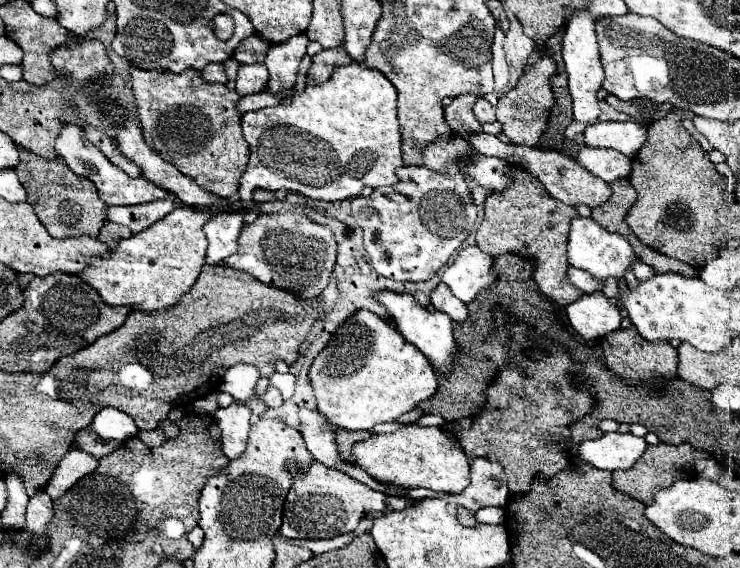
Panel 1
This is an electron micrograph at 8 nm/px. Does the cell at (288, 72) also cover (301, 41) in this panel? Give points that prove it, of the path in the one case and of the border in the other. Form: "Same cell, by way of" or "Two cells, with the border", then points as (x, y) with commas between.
Same cell, by way of (284, 69), (278, 54)

